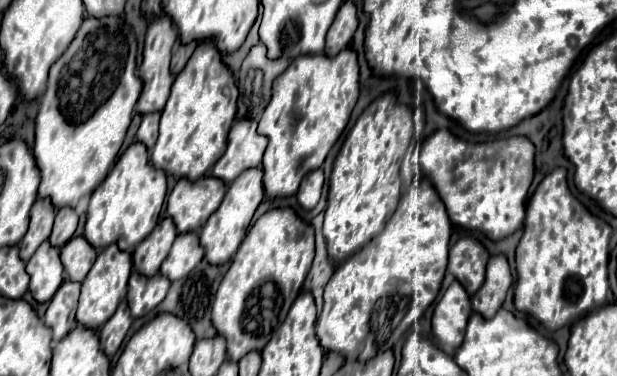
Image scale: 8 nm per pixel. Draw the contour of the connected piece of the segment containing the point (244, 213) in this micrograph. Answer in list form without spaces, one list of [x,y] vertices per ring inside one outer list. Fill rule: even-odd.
[[[252,168],[252,170],[242,172],[242,176],[236,178],[228,186],[228,192],[226,192],[220,208],[210,216],[210,220],[200,230],[200,246],[204,248],[204,252],[206,252],[204,258],[210,264],[222,266],[234,258],[242,240],[246,238],[252,216],[254,216],[254,212],[262,200],[264,200],[264,188],[262,188],[262,170],[260,168]]]

